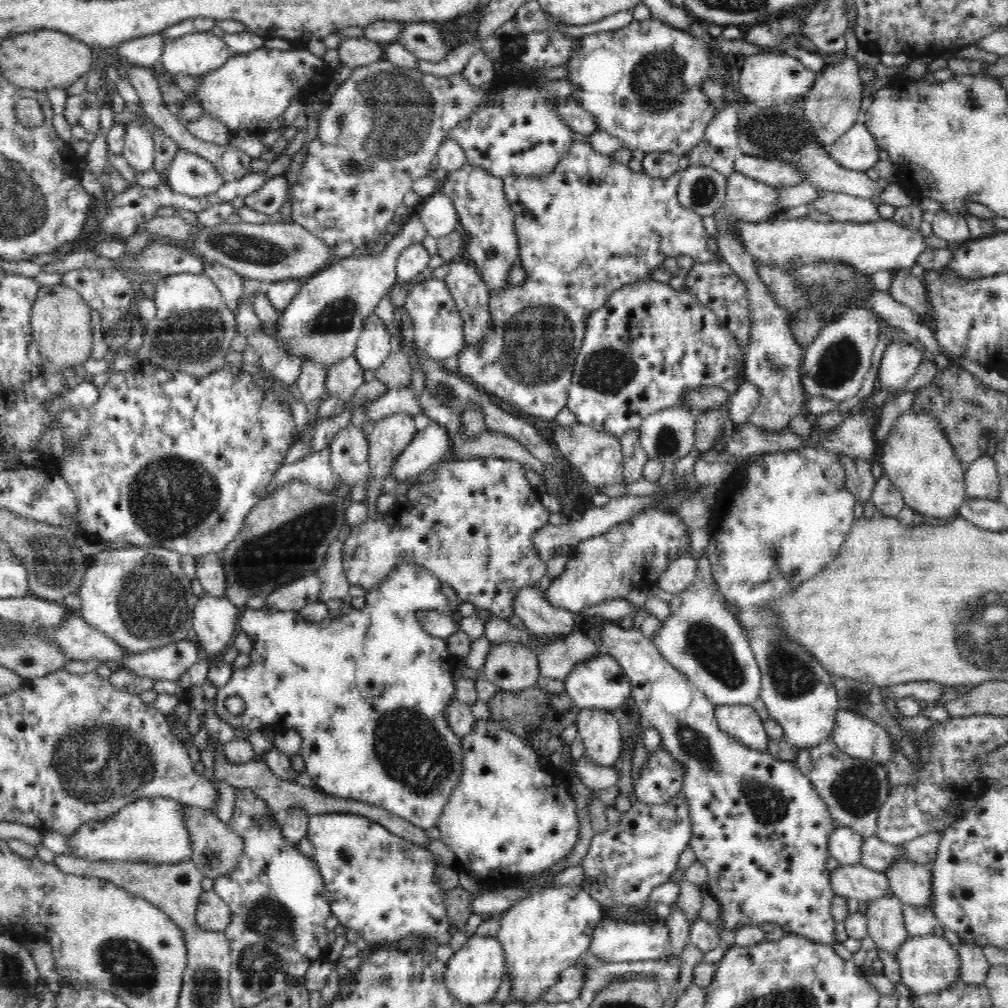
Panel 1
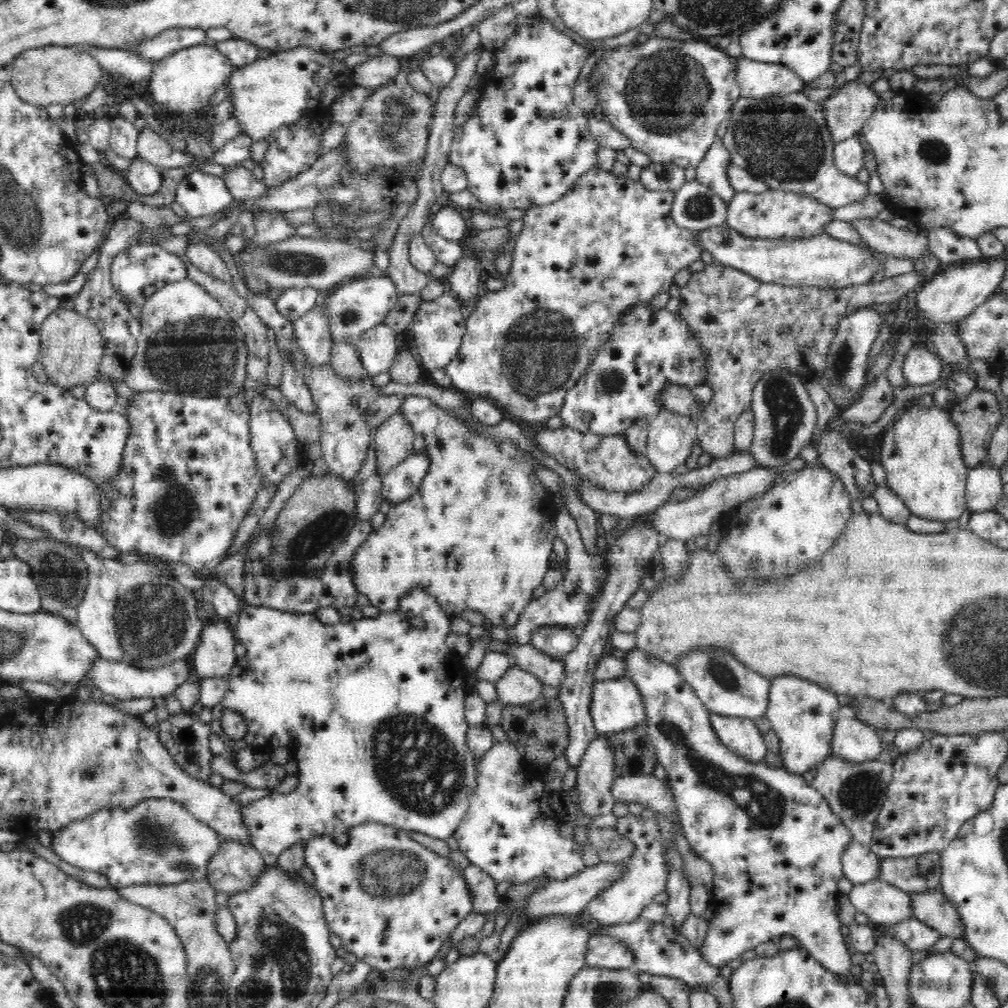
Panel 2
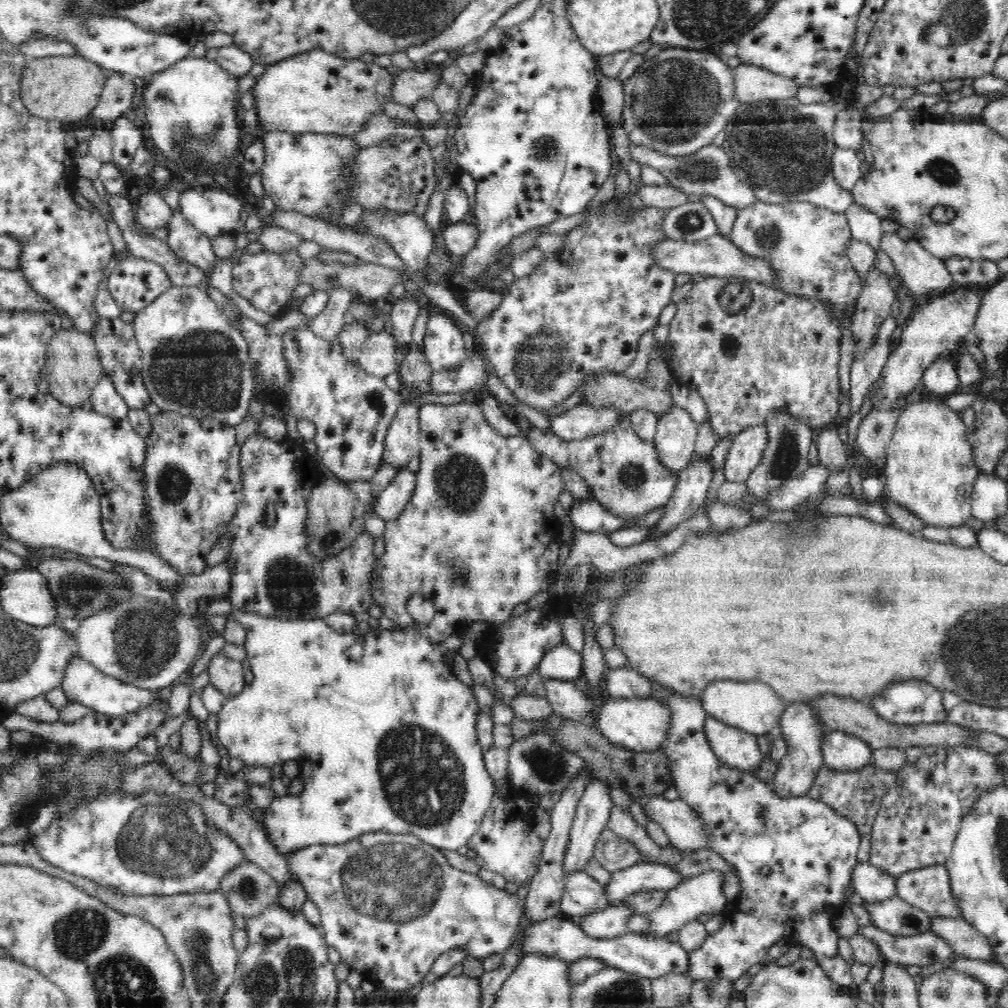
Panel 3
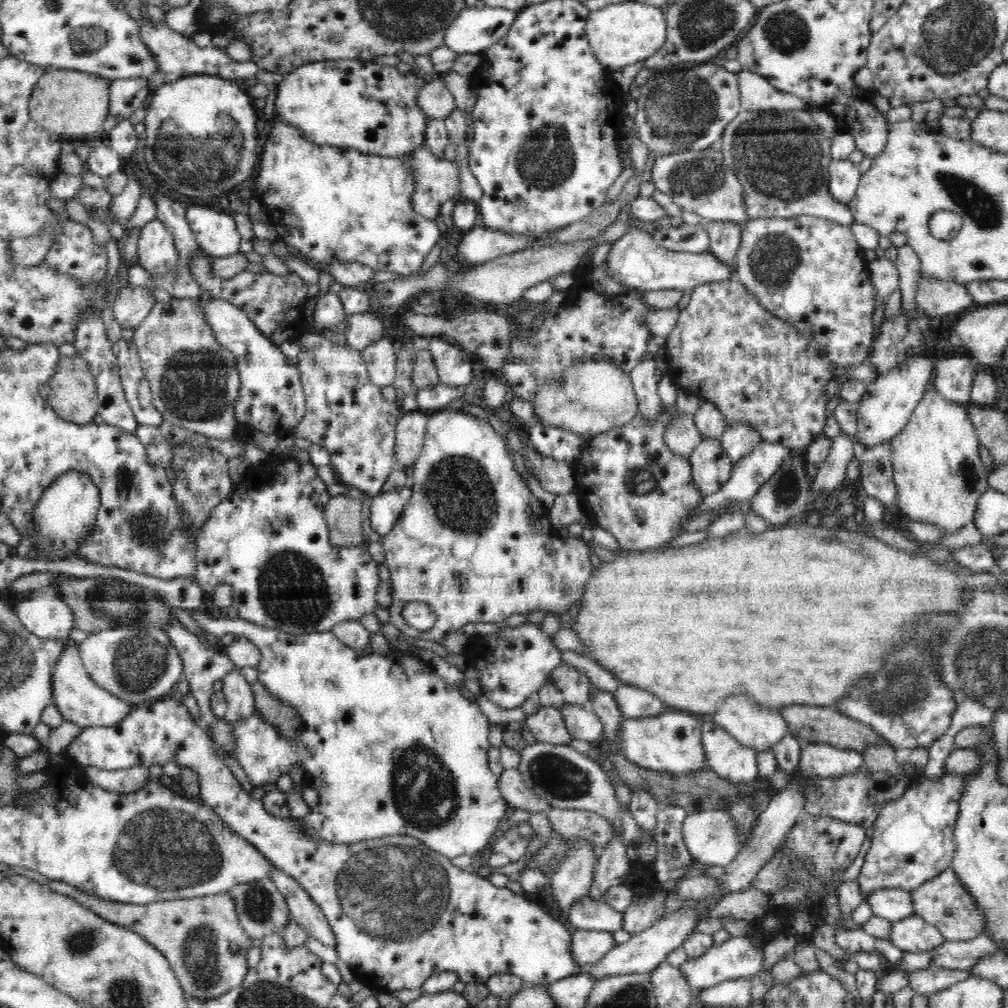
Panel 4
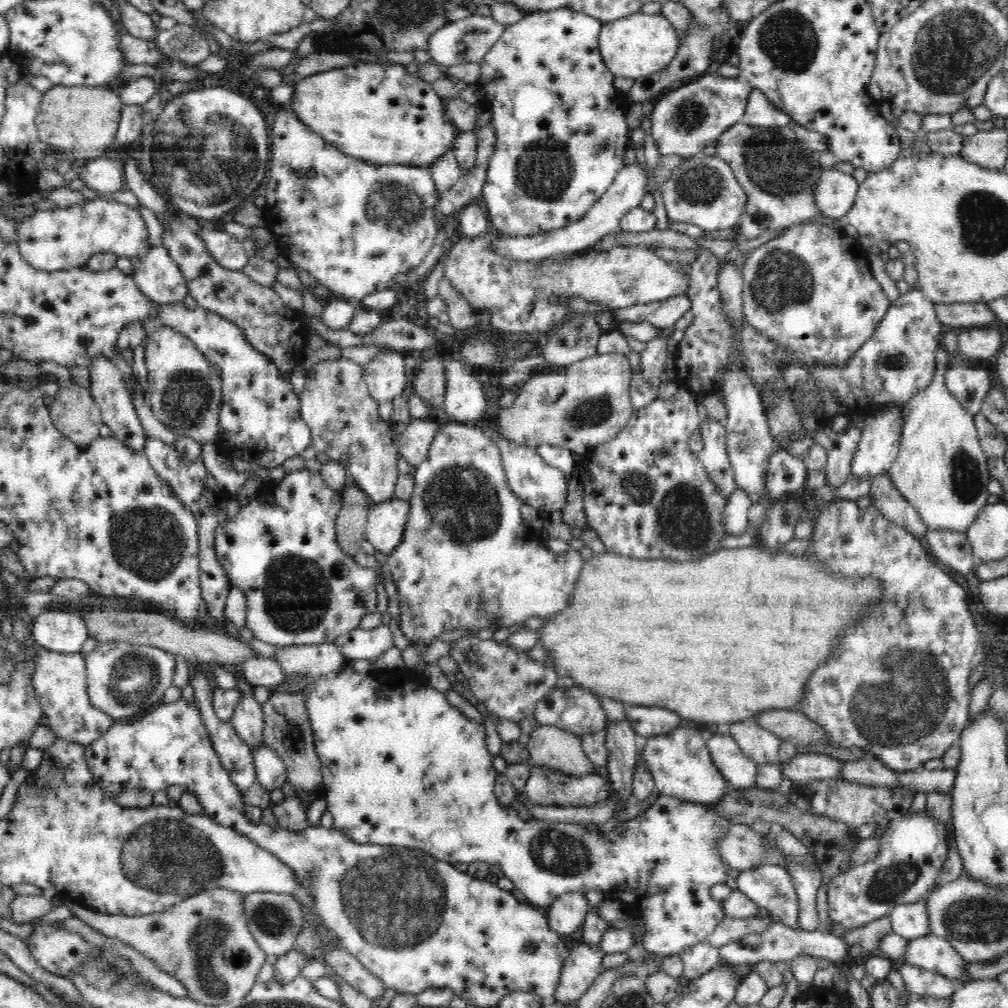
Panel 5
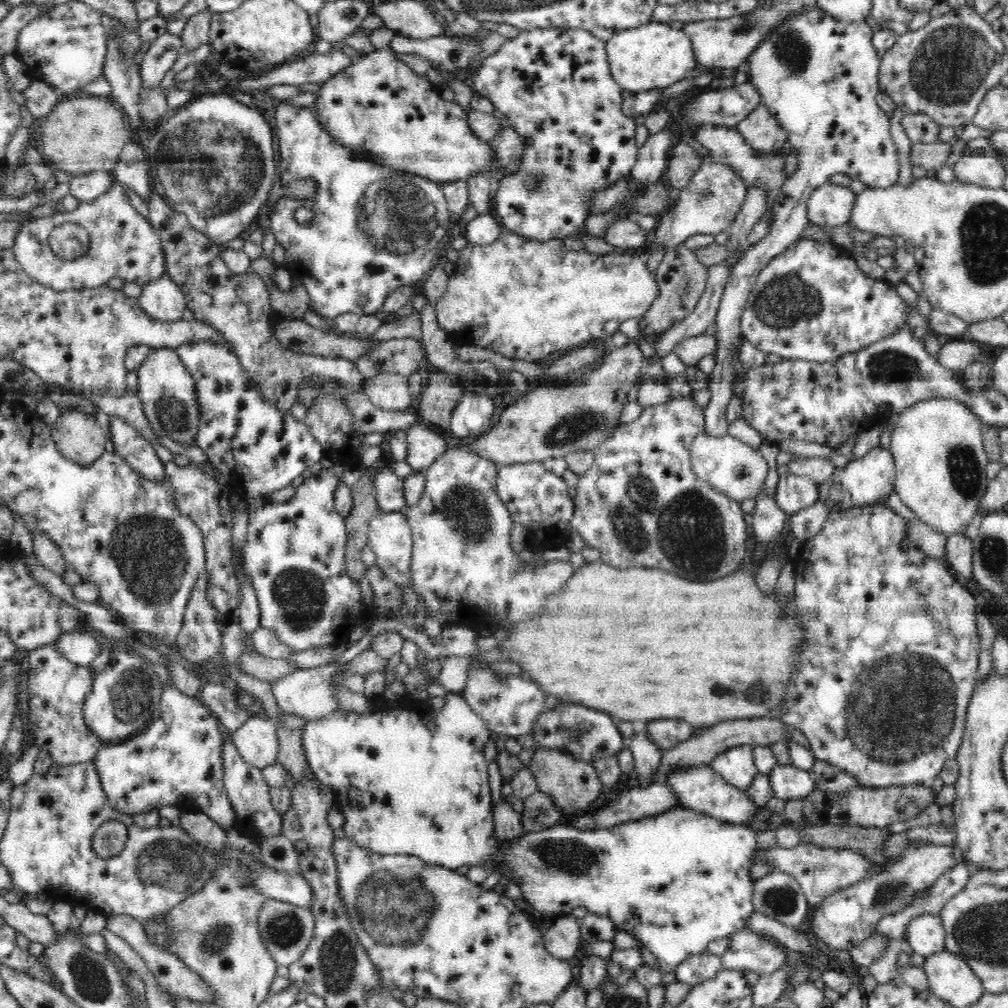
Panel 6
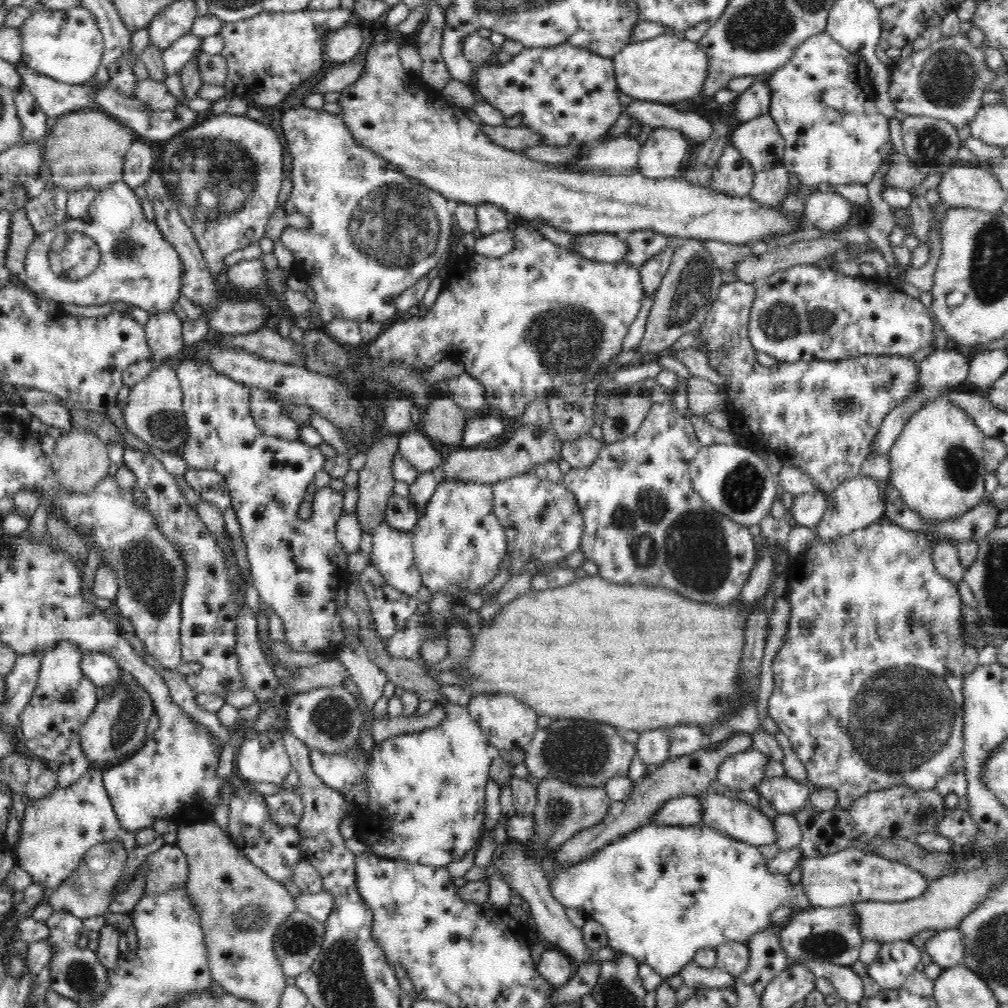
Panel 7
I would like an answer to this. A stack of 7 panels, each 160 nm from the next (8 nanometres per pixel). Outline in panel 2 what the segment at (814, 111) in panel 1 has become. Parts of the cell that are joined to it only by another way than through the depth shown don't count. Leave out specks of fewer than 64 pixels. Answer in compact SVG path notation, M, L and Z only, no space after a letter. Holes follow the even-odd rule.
M858 79L824 98L824 119L832 141L839 143L860 133L880 102L879 94Z

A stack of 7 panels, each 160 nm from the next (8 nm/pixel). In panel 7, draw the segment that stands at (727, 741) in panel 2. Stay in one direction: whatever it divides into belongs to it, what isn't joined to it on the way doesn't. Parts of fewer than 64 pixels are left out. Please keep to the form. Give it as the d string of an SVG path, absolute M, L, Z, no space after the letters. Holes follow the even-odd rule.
M752 748L723 759L716 781L730 793L756 788L765 778L769 757Z

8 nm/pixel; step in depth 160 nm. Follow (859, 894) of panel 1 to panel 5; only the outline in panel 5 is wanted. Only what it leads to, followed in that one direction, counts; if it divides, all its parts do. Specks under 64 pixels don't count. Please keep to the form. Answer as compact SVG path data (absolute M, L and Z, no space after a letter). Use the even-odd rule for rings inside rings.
M931 932L921 937L907 940L906 952L901 962L934 971L949 982L964 984L972 978L965 972L966 961L960 953L947 941Z

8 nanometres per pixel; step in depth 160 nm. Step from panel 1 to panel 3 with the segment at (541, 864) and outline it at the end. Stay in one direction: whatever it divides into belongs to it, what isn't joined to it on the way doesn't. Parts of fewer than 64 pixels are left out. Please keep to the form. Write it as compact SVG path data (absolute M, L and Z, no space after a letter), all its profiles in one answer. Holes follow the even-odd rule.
M495 790L490 806L487 808L484 820L480 822L480 827L470 837L467 842L467 848L475 852L473 858L480 868L497 872L505 877L505 880L515 882L518 887L523 882L528 882L535 874L539 860L542 856L544 841L530 826L526 820L516 818L516 814L512 814L512 808L516 812L518 804L524 804L524 800L516 798L518 802L510 802L510 798L500 798L500 792ZM580 869L564 875L564 892L561 913L565 918L586 916L598 909L603 909L610 903L606 898L604 886L592 875Z

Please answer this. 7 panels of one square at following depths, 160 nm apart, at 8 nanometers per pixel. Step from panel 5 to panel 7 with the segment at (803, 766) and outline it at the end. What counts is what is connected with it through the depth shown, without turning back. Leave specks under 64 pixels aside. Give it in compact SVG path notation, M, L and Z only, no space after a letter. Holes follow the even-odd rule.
M786 775L775 776L770 780L764 778L756 791L765 806L770 806L779 814L793 814L804 808L808 803L810 790L804 783L798 782Z

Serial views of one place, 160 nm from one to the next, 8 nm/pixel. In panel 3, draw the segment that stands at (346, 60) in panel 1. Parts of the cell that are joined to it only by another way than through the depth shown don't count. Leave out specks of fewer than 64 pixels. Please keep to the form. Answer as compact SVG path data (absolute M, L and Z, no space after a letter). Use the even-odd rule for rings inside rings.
M437 69L401 70L393 76L394 84L390 90L392 99L411 109L416 108L422 98L432 98L432 90L440 82L440 72Z

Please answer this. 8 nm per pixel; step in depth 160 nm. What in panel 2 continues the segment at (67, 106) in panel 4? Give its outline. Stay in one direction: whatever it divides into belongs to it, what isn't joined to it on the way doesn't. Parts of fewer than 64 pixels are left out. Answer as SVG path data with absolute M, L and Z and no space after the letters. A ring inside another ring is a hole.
M54 44L29 48L14 57L8 67L12 68L10 82L20 99L45 109L53 104L66 106L88 98L88 94L98 87L105 73L94 56L81 52L78 47Z

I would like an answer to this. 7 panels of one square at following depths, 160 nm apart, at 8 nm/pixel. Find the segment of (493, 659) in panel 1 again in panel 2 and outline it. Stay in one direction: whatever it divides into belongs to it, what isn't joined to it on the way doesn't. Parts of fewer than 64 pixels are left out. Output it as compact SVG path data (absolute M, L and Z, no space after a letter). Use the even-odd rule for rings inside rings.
M509 665L506 674L495 684L499 702L520 706L533 702L542 695L543 683L518 665Z

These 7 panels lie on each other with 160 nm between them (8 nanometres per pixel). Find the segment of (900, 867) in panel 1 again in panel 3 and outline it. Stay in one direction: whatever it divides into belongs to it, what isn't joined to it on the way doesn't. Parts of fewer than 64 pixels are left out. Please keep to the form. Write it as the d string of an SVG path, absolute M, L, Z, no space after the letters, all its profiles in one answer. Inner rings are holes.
M936 915L930 917L929 930L950 944L956 958L962 957L998 963L988 938L984 934L980 934L963 918L938 917Z

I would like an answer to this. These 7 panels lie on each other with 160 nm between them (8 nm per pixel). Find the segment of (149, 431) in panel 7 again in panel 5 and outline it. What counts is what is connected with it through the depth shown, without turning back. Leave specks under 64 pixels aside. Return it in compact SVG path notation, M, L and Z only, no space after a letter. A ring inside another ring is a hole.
M160 325L146 341L145 365L148 372L146 397L160 422L176 436L190 437L202 444L214 442L220 430L218 410L222 406L222 373L210 363L184 334Z

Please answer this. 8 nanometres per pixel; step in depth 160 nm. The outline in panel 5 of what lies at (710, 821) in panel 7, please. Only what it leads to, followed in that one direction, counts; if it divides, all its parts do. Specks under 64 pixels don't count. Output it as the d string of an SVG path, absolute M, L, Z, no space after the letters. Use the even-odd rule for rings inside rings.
M694 726L674 727L663 735L646 738L639 758L653 776L660 795L674 796L683 801L710 804L721 801L730 791L726 779L713 763L706 740L706 730Z

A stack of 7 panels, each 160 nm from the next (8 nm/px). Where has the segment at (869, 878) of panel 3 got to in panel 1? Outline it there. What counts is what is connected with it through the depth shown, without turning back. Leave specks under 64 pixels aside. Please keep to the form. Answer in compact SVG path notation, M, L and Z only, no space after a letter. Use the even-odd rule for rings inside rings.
M834 825L833 833L828 836L828 850L831 856L842 864L861 864L861 842L863 836L852 829Z

